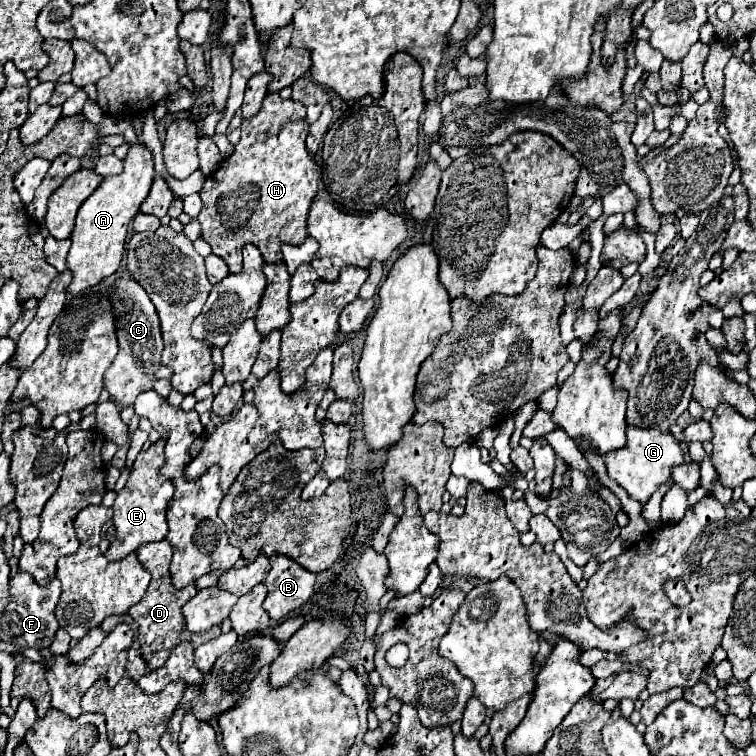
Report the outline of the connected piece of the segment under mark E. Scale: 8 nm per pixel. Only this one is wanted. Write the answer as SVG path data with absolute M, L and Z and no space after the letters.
M164 440L154 442L148 450L142 450L138 458L134 460L132 474L126 482L126 486L118 492L116 502L112 506L114 510L114 526L116 526L116 540L110 544L106 558L110 562L122 560L130 552L136 552L146 542L158 542L164 540L168 534L166 524L166 504L170 502L170 496L174 494L174 486L170 480L162 480L158 476L158 468L164 464Z

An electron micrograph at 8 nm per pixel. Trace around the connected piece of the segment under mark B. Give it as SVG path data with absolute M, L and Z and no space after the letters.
M282 554L270 556L270 564L272 568L264 578L268 588L264 608L272 620L282 620L310 600L316 576Z

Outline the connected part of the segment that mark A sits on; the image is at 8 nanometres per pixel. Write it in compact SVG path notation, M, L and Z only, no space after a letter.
M130 144L124 158L124 172L118 176L106 176L102 184L86 198L78 210L76 224L72 230L72 246L68 252L68 270L72 272L72 284L68 290L72 294L82 292L98 284L102 278L114 274L120 266L124 240L130 220L138 214L140 204L146 200L154 180L154 156L144 144Z

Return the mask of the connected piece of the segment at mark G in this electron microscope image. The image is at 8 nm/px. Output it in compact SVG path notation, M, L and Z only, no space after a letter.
M628 426L626 430L628 442L624 448L604 454L604 462L608 468L608 476L618 482L630 498L638 500L640 504L646 504L650 496L666 482L670 482L672 468L682 464L684 452L676 438L670 432L658 432L658 430L646 430L646 428L634 428Z

